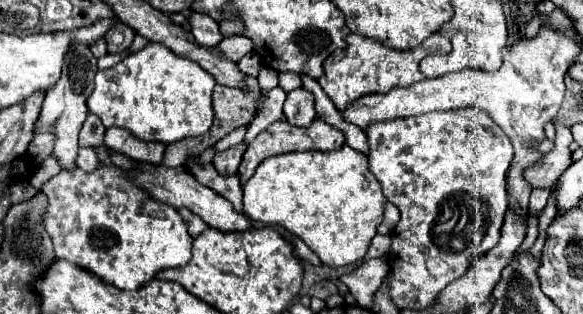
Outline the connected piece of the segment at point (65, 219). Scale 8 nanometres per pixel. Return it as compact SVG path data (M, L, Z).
M98 166L94 172L84 172L80 168L74 168L72 172L62 170L60 174L44 182L40 190L48 196L42 224L48 236L52 236L56 256L100 276L116 288L136 290L148 284L160 270L184 266L192 258L192 236L188 234L178 210L154 200L144 188L136 186L136 182L132 182L130 176L124 174L120 168Z

